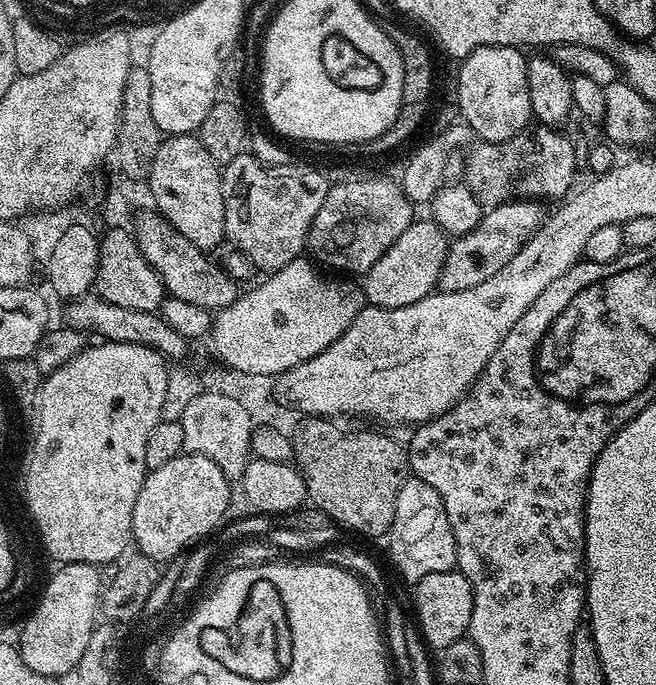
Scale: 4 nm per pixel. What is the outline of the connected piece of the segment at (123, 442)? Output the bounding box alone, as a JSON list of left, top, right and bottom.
[27,342,168,566]

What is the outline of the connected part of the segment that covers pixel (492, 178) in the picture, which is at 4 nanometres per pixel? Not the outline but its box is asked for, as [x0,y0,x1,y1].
[463,123,576,209]

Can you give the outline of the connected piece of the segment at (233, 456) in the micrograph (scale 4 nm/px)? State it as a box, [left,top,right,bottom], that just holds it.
[180,390,254,478]

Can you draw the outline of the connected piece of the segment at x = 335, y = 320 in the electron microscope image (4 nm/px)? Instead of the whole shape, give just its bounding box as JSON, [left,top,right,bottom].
[210,257,366,378]

